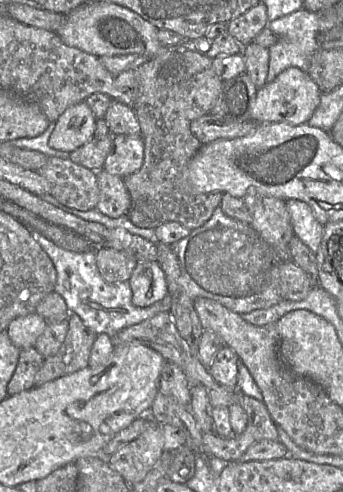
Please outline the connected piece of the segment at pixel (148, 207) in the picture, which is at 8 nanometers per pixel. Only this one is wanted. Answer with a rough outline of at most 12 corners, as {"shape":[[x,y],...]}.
{"shape":[[172,50],[136,69],[144,161],[123,178],[143,229],[194,230],[222,193],[184,193],[203,146],[190,124],[223,81],[210,58]]}

